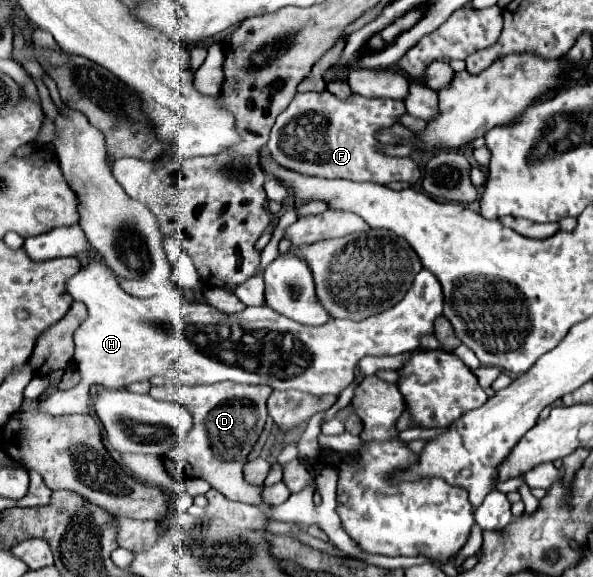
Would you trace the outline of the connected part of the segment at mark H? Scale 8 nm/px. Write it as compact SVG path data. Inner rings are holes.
M89 258L75 276L71 276L65 284L69 296L87 306L89 316L75 332L75 362L81 372L81 382L65 392L55 392L45 402L41 400L41 408L51 414L88 414L91 386L103 388L123 388L131 382L143 382L153 376L163 376L169 382L183 384L211 384L219 380L233 380L241 384L267 384L275 390L303 390L315 394L341 394L353 380L357 362L363 356L395 356L409 350L419 348L419 338L423 334L433 332L433 320L441 316L443 310L443 292L441 284L429 270L421 270L415 276L405 298L371 318L361 322L355 320L329 320L323 326L303 326L297 324L267 306L245 308L239 314L223 314L207 302L179 302L171 306L157 306L155 298L135 298L127 294L113 272L105 268L103 260Z

